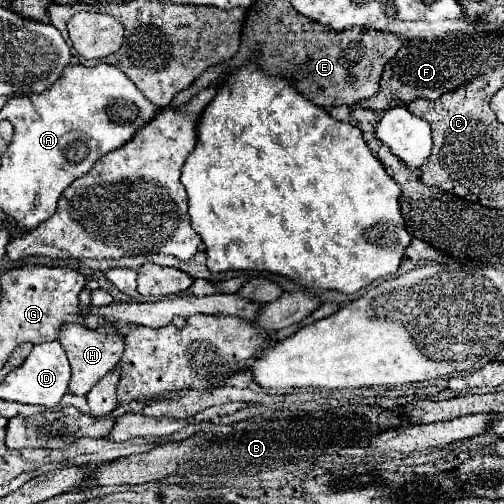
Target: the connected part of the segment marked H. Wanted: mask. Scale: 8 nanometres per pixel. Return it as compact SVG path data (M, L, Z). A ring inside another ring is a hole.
M75 323L65 325L61 329L59 343L63 345L63 349L67 353L67 359L71 363L71 369L73 369L69 391L75 393L75 395L87 395L91 391L91 387L119 363L119 359L125 351L125 341L123 341L123 335L119 331L99 333L99 331L91 331L87 327L75 325Z

